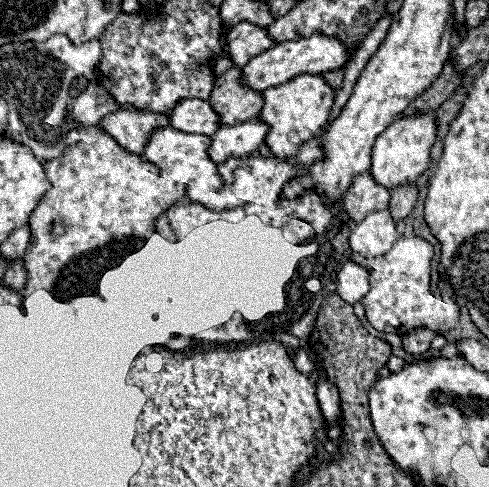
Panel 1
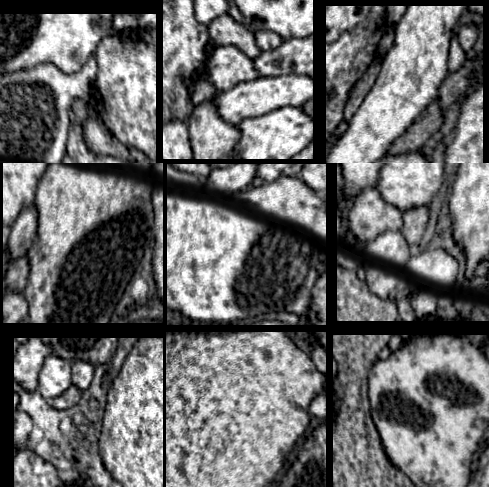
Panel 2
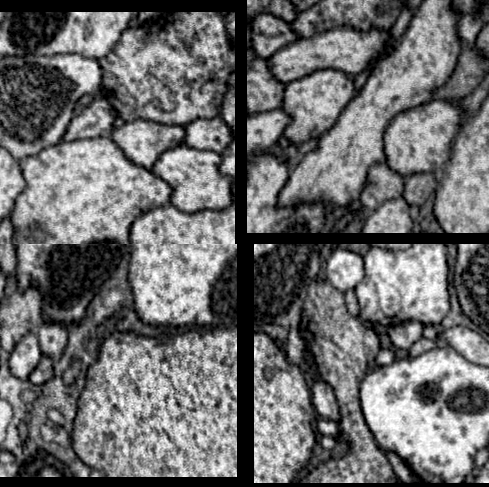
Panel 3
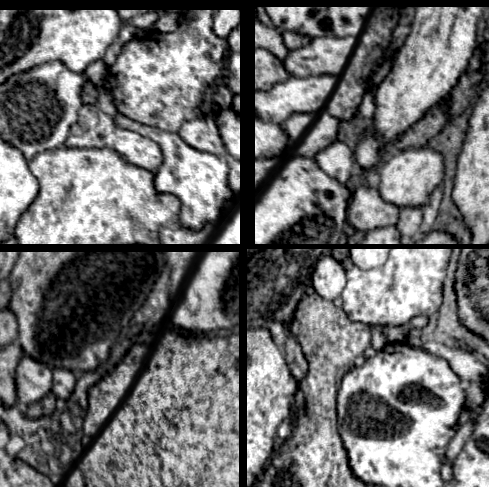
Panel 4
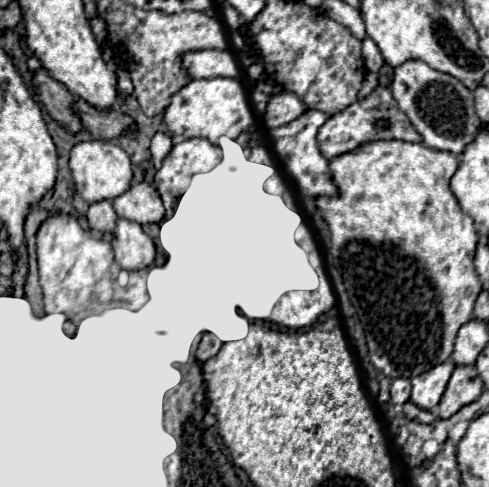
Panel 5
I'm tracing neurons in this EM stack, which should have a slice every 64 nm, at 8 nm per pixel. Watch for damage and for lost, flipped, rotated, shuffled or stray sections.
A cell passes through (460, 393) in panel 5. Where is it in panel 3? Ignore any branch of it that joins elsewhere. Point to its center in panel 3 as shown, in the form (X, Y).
(15, 317)

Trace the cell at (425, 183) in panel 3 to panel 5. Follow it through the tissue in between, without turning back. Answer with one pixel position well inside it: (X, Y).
(101, 216)

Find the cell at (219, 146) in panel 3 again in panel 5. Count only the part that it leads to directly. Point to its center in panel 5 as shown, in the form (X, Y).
(283, 109)

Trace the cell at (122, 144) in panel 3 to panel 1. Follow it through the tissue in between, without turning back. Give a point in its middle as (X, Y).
(131, 129)

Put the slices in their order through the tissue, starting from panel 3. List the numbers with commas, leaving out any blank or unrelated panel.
3, 1, 2, 4, 5

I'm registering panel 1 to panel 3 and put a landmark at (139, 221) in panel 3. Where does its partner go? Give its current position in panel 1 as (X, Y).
(162, 215)

